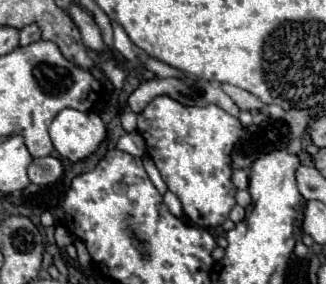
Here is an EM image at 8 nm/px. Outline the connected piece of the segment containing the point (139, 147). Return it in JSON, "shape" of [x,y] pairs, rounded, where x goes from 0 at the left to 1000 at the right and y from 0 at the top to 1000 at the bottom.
{"shape":[[[423,465],[383,472],[383,482],[371,489],[371,507],[359,507],[359,525],[387,532],[414,553],[439,553],[451,542],[448,504]]]}

